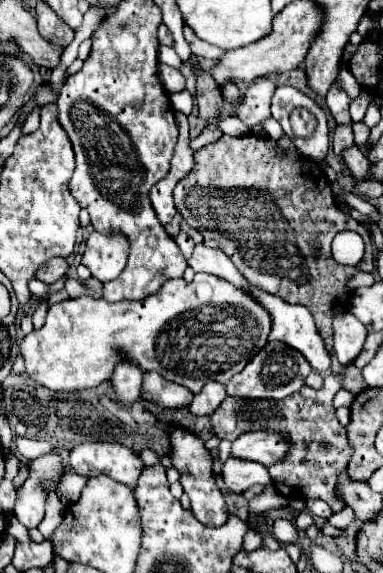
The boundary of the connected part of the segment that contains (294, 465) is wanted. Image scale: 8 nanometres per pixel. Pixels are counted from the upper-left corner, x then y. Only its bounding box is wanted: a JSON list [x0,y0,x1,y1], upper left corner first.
[212,374,350,512]

